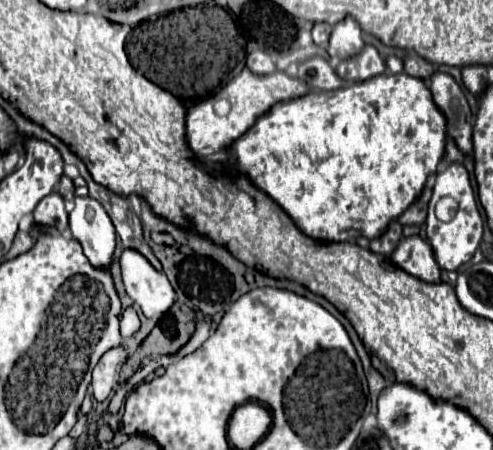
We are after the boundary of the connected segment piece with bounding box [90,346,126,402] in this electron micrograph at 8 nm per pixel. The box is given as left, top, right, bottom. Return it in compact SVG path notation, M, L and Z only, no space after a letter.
M118 346L118 348L108 350L100 358L98 366L94 368L94 372L92 372L92 384L90 386L92 386L94 398L98 402L106 400L112 394L112 390L114 390L114 386L118 382L118 370L120 370L122 360L126 360L126 350L122 346Z

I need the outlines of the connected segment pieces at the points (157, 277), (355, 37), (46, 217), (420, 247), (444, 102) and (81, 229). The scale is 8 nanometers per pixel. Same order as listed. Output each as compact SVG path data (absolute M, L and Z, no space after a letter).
M126 248L122 252L122 256L120 256L120 268L122 268L122 280L124 280L126 294L134 300L134 304L140 306L140 310L144 312L144 316L148 316L148 318L160 318L176 302L176 292L170 286L166 274L158 272L138 250Z
M348 16L334 26L330 42L328 42L328 54L332 58L336 56L340 60L346 60L346 58L356 56L362 48L364 48L362 30L354 18Z
M58 192L42 198L42 202L34 210L34 222L56 226L58 232L64 232L68 228L68 212L64 208L64 198Z
M420 236L402 238L394 254L390 256L396 266L406 270L408 274L424 280L424 282L440 282L440 266L434 258L430 242L422 240Z
M434 72L430 76L430 92L448 118L448 136L456 140L464 154L472 152L472 114L458 82L450 74Z
M90 196L74 198L74 210L70 212L70 230L82 244L84 254L92 266L110 268L112 252L116 248L116 230L98 200Z

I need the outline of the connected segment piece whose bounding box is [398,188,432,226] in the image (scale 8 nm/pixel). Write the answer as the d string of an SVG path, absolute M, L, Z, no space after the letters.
M424 188L420 198L398 218L400 224L422 224L426 220L426 212L428 212L428 202L430 202L430 196L432 196L432 190Z

